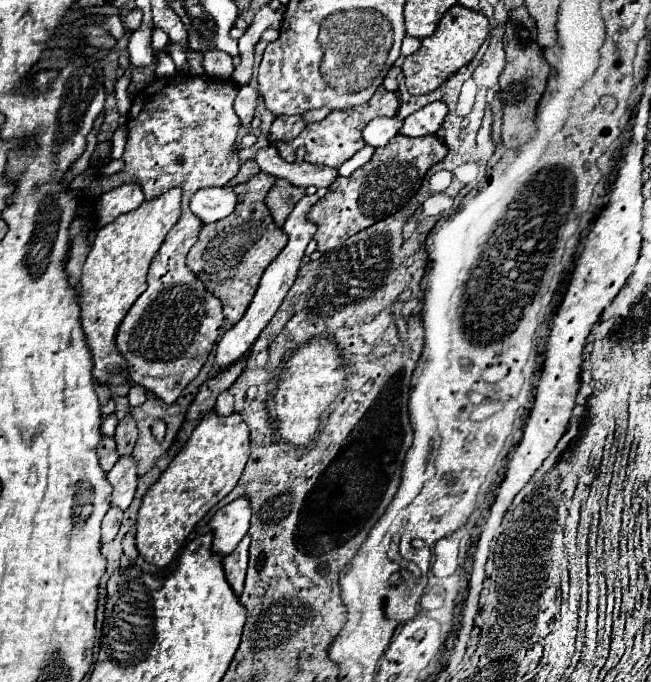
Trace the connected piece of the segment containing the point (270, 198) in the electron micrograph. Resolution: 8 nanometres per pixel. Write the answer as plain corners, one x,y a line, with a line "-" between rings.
276,180
274,186
270,188
268,196
266,196
266,206
270,208
272,216
274,216
274,222
282,228
288,214
292,212
294,204
306,194
304,188
298,188
286,180

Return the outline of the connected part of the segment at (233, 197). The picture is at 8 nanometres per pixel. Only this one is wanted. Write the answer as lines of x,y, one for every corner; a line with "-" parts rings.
222,186
222,188
202,188
190,198
190,210
204,222
218,222
226,216
230,216
236,208
238,194
234,192
234,186

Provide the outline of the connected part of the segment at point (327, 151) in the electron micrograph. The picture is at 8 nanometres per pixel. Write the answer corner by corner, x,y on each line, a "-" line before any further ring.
380,86
374,96
360,106
352,106
346,110
334,110
328,118
324,118
322,122
312,122
308,124
298,138
290,140
290,142
274,142
274,146
278,148
280,156
286,162
310,162
310,164
322,164
322,166
330,166
330,168
340,168
348,158
352,158
360,148
364,148
364,140
362,140
362,128
378,118
378,116
396,116
400,108
400,98
396,92
388,92
384,86

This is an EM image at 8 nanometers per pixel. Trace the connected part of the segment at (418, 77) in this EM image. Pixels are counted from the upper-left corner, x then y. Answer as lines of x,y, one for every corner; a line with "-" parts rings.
460,4
452,6
438,22
436,32
432,36
424,38
420,50
404,60
402,70
404,70
408,92
414,96
420,96
420,94
428,94
428,92
436,90
444,80
448,80
452,74
456,74
462,66
472,62
478,48
486,40
488,32
490,32
490,24
482,12
468,10

